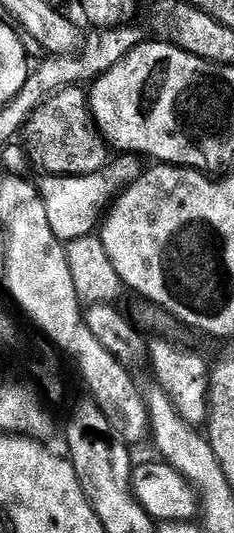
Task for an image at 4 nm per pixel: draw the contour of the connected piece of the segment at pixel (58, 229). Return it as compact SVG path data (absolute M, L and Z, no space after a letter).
M124 154L116 161L113 159L106 162L101 170L95 170L92 173L45 174L46 176L37 180L36 187L43 202L43 208L46 210L47 224L56 239L68 242L76 238L82 240L89 237L101 221L101 212L109 207L109 204L125 187L131 185L143 174L144 166L138 162L142 163L135 157Z

